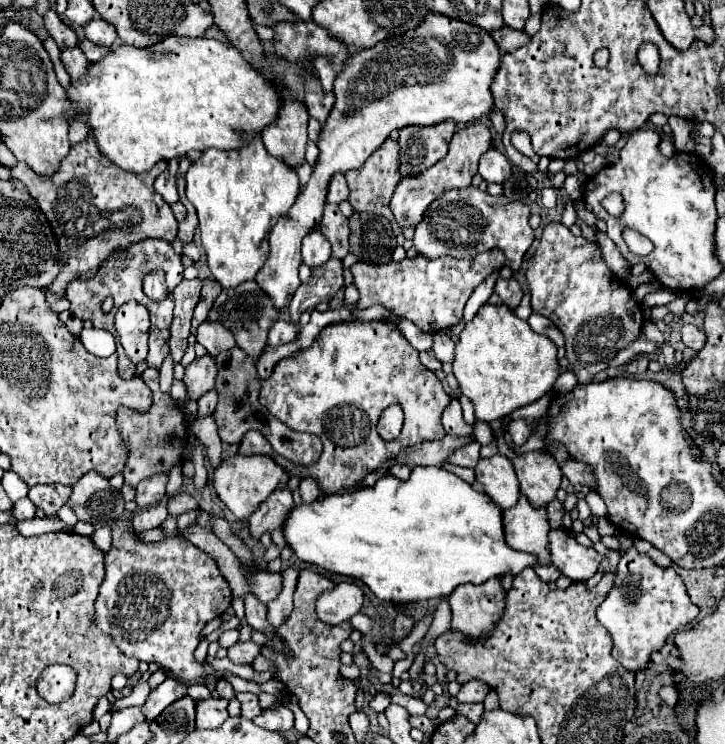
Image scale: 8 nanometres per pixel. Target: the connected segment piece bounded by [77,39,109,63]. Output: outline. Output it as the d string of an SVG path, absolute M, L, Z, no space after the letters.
M87 39L79 41L77 45L79 45L79 49L83 51L83 55L85 55L85 57L87 57L91 63L99 61L101 57L105 57L105 55L109 53L109 49L107 49L107 47L97 47L95 43L91 43L91 41L87 41Z

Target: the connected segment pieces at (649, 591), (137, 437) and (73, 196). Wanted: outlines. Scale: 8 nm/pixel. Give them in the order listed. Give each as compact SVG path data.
M629 547L617 565L617 579L607 599L597 609L599 623L613 637L613 657L627 669L639 671L647 667L653 651L665 645L669 633L687 625L699 615L699 607L691 603L681 577L673 567L659 567L635 547Z
M147 369L141 379L149 385L153 393L153 405L147 413L137 413L127 407L121 407L117 413L117 425L119 431L129 447L129 459L125 465L125 483L137 487L139 481L155 475L155 473L169 473L169 469L175 463L181 463L181 455L187 443L187 425L179 409L173 407L173 399L169 393L163 393L159 389L159 371L157 369Z
M91 137L71 147L69 155L61 161L61 169L51 179L35 175L25 163L11 167L11 177L27 185L29 195L47 215L57 239L59 259L63 259L63 267L55 283L45 287L47 291L63 297L73 279L93 279L101 263L143 239L175 241L177 220L170 205L153 189L153 181L165 167L167 161L159 161L151 171L141 175L127 173L109 163Z

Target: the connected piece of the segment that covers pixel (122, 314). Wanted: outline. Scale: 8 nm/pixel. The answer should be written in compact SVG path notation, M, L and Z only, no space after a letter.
M135 301L119 307L115 315L115 327L119 341L133 363L143 361L143 351L147 351L149 335L149 311Z

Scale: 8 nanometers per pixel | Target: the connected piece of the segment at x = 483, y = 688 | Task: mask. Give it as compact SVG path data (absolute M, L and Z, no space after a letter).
M469 681L457 693L459 703L481 703L489 693L489 685L483 681Z

